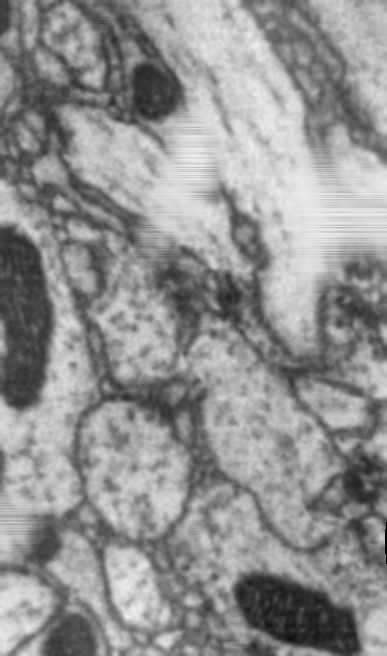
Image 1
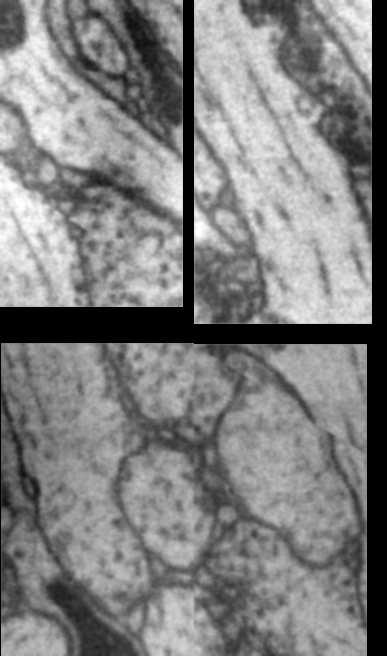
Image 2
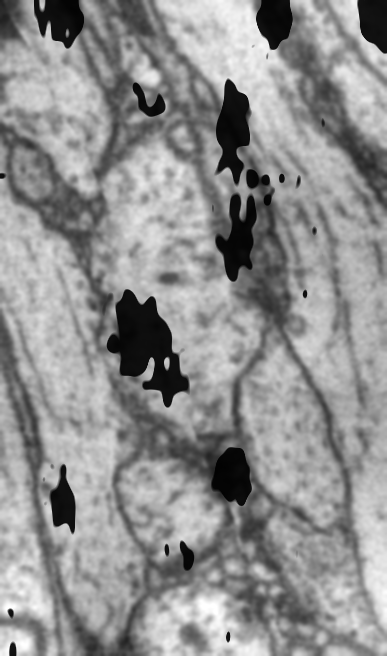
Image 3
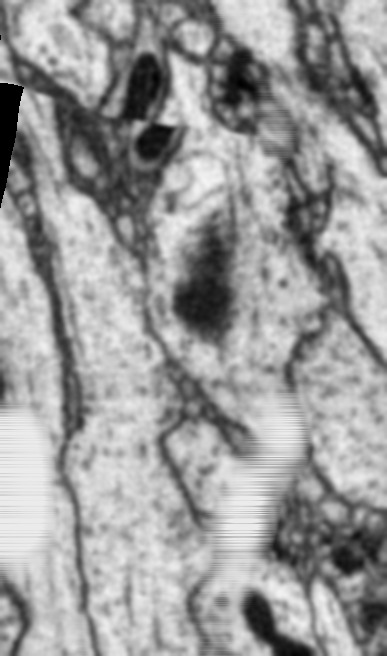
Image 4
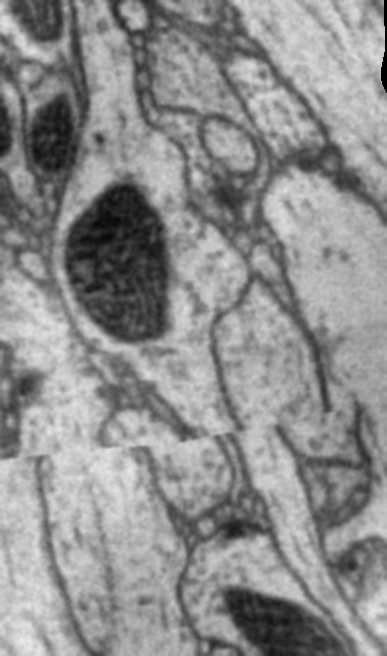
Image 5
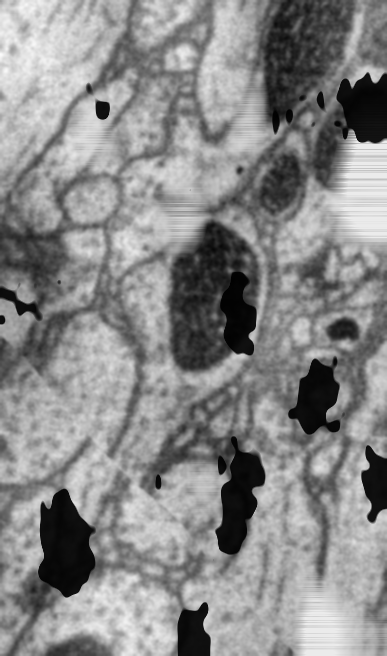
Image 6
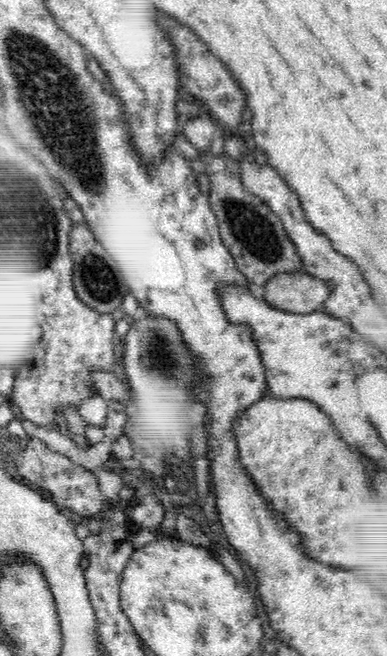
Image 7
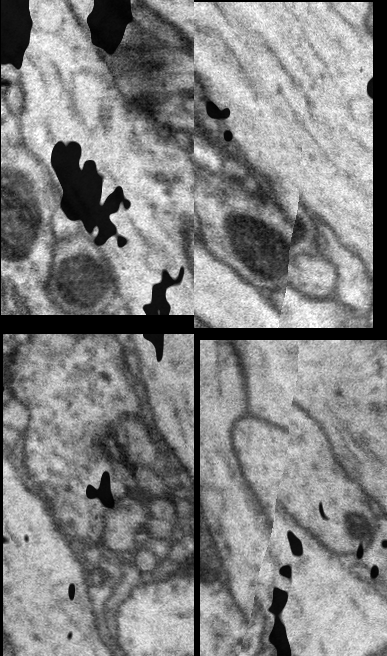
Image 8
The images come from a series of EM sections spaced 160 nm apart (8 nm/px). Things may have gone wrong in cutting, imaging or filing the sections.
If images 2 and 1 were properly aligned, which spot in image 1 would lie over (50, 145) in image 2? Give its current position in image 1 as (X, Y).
(31, 136)

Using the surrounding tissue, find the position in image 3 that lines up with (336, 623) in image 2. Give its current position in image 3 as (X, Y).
(337, 587)

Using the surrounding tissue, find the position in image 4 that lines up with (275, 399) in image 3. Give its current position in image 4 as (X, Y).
(334, 383)

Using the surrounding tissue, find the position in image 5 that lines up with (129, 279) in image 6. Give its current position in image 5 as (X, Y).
(218, 242)

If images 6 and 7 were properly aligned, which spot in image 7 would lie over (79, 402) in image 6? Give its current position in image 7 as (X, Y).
(298, 475)

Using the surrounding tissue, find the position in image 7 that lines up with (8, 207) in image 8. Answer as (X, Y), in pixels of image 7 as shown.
(21, 214)

